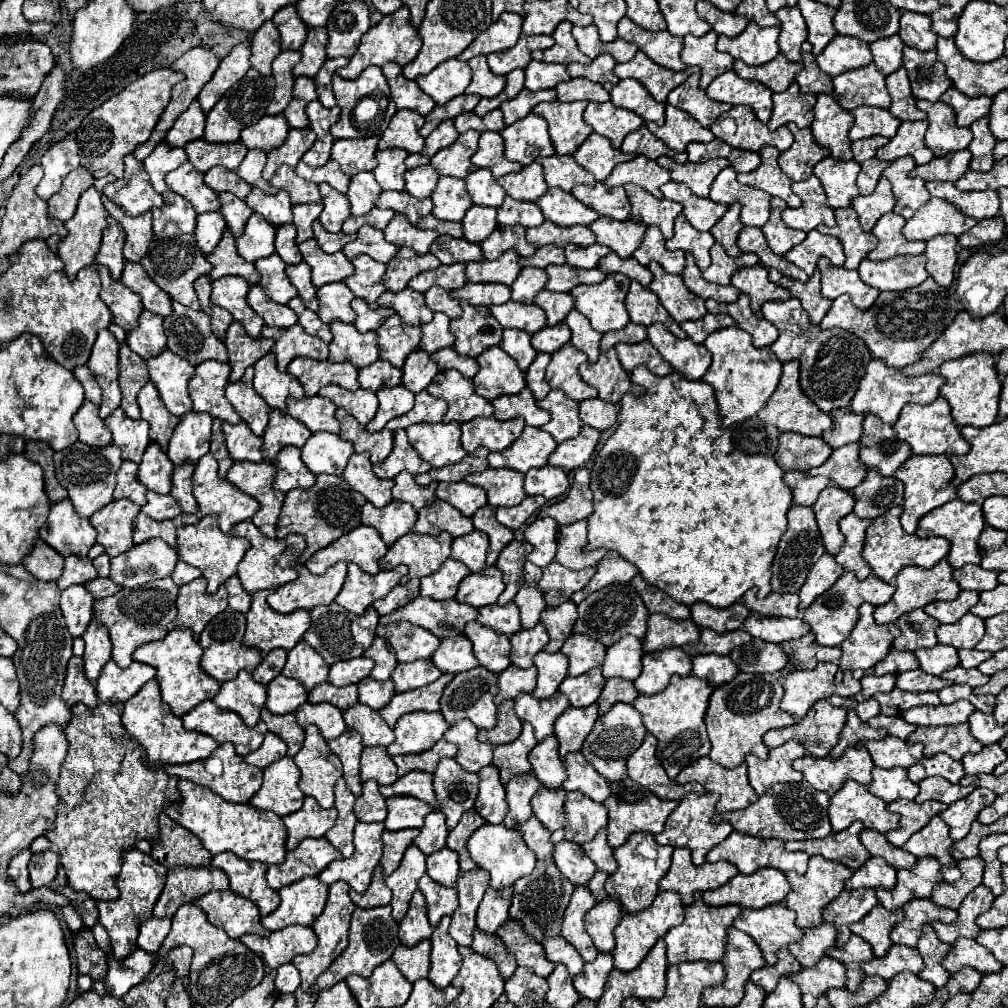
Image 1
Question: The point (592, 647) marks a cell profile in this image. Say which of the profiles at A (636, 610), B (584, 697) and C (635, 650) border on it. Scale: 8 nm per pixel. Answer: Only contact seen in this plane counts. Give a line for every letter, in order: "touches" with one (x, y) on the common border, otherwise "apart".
A: touches (591, 637)
B: touches (584, 671)
C: touches (604, 657)

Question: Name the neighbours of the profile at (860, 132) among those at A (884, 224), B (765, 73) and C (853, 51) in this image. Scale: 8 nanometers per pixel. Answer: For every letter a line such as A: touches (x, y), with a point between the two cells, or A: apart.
A: apart
B: apart
C: apart

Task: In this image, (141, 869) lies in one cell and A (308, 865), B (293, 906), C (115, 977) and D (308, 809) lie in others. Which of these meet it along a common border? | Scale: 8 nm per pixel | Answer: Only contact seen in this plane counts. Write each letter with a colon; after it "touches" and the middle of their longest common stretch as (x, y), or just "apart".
A: apart
B: apart
C: touches (125, 958)
D: apart

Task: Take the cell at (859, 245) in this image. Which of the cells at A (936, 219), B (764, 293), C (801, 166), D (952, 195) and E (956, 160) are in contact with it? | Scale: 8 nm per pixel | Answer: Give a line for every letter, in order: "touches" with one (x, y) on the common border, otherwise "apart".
A: apart
B: apart
C: apart
D: apart
E: apart

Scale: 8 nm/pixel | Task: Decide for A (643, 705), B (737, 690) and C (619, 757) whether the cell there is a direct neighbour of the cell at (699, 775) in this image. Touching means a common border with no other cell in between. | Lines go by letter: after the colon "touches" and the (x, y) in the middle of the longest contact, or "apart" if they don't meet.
A: touches (690, 763)
B: touches (724, 765)
C: apart

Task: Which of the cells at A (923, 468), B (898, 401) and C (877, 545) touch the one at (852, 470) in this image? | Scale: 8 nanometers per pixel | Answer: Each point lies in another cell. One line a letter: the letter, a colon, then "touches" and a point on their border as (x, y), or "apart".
A: apart
B: apart
C: apart

